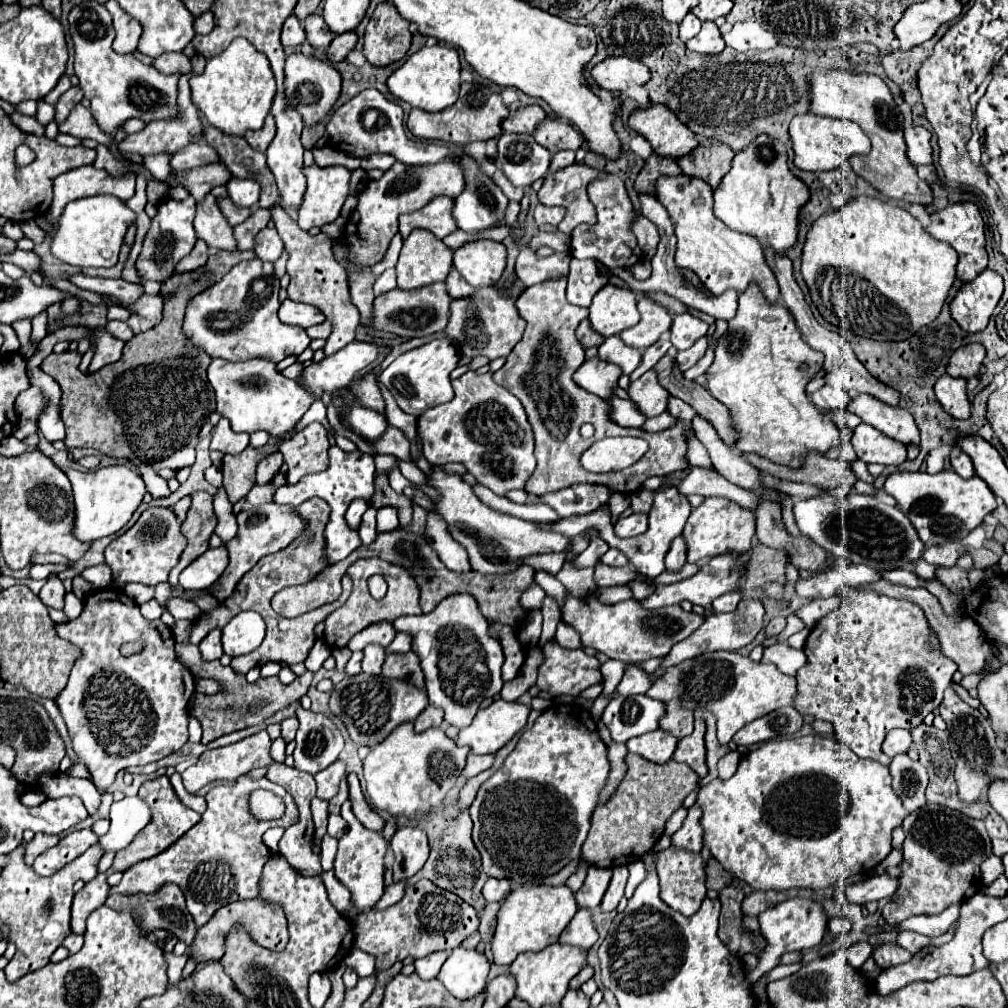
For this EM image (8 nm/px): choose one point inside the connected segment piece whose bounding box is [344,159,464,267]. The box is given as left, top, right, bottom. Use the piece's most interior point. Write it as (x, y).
(374, 222)

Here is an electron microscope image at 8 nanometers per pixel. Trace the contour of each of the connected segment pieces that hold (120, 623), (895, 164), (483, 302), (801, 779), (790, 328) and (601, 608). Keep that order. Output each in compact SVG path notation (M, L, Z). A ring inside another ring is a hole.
M100 589L84 601L84 611L78 619L66 625L56 625L56 631L62 639L82 647L82 657L76 661L70 681L58 695L56 703L66 721L74 751L90 769L92 781L100 791L106 791L114 783L118 771L148 765L180 751L180 747L188 741L188 701L194 693L194 675L176 659L174 635L160 619L144 619L138 605L128 599L124 591ZM138 639L146 643L144 651L132 657L122 657L120 645Z
M816 71L810 79L810 111L824 117L838 117L838 119L850 119L862 127L862 131L872 141L872 151L868 155L856 155L850 157L852 171L862 177L866 183L870 183L876 191L880 191L888 199L906 201L906 203L918 203L918 205L930 205L932 203L932 191L916 175L916 169L910 165L906 157L906 143L902 135L902 113L898 111L898 105L886 87L886 83L876 75L854 75L846 71Z
M520 281L514 283L512 297L504 295L504 291L498 287L484 287L478 291L476 297L452 301L452 307L450 307L452 315L450 315L446 333L462 349L462 355L466 355L466 357L484 355L488 359L498 359L498 357L510 355L514 345L522 339L522 333L526 327L526 321L518 315L516 305L514 305L518 291L520 291Z
M818 735L794 738L776 737L762 743L758 749L750 751L748 755L744 755L738 763L736 773L728 781L714 779L710 785L700 787L696 805L700 805L704 811L702 821L700 821L704 827L704 845L712 851L712 857L726 871L730 871L736 879L748 883L752 889L760 889L760 891L770 891L770 889L786 891L786 889L794 889L794 887L828 889L828 887L832 887L834 881L842 881L842 879L848 879L852 875L858 875L858 873L864 873L864 871L876 867L892 851L892 845L890 845L892 831L902 825L902 821L906 817L906 809L904 809L900 797L892 791L890 783L892 783L892 777L884 765L870 761L870 759L860 761L860 757L854 751L850 751L846 745L842 745L838 739L832 739L832 737L822 739Z
M750 283L740 293L736 317L728 321L728 335L720 337L716 347L716 359L708 367L706 389L714 399L724 403L732 415L732 427L738 431L736 449L742 453L756 453L772 463L800 469L806 457L814 451L824 455L840 443L840 433L834 421L824 421L822 413L808 401L806 385L822 369L822 353L806 345L802 333L796 329L796 321L782 303L770 303L758 289L758 283Z
M592 593L588 597L572 597L566 595L562 603L562 621L572 625L580 633L580 641L584 647L594 647L596 651L608 655L610 659L640 663L652 657L664 657L672 645L694 633L704 617L696 613L686 613L680 605L668 605L662 609L642 609L640 601L628 599L614 605L604 605Z

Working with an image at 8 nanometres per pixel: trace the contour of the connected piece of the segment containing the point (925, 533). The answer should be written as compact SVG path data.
M944 469L934 475L926 471L892 473L886 479L884 489L898 501L900 511L910 517L912 525L926 545L944 545L948 541L964 539L984 521L988 513L996 509L996 497L980 477L962 479L952 469Z

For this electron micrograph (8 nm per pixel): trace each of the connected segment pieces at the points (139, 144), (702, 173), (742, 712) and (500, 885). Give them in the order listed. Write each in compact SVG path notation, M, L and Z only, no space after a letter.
M196 55L196 57L192 57L192 73L180 77L178 91L184 91L184 95L178 93L178 117L174 117L174 121L154 121L154 123L148 123L140 133L128 135L128 137L120 143L120 149L122 149L122 151L130 151L130 153L138 153L138 155L176 153L178 149L182 149L182 147L186 147L186 145L192 143L192 135L200 135L200 137L202 137L202 123L200 123L200 119L198 119L198 109L196 109L196 105L194 105L192 99L190 99L188 79L190 79L190 75L202 73L202 71L204 71L204 65L206 65L206 59L202 59L200 55Z
M714 143L712 147L698 147L690 155L678 159L678 165L684 175L700 177L706 181L714 191L718 189L718 181L730 171L730 161L734 151L730 151L722 143Z
M714 651L666 669L666 673L646 691L650 699L680 699L686 709L708 709L718 719L720 743L728 743L732 735L746 723L764 717L780 707L792 705L796 695L796 677L784 675L774 665L754 663L734 651Z
M488 879L482 889L482 895L488 903L502 901L510 893L510 889L512 889L512 883L508 879Z

